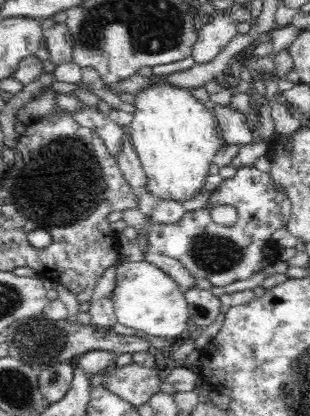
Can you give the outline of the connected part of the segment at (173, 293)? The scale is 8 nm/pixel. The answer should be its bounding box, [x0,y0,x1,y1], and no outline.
[112,261,191,341]

